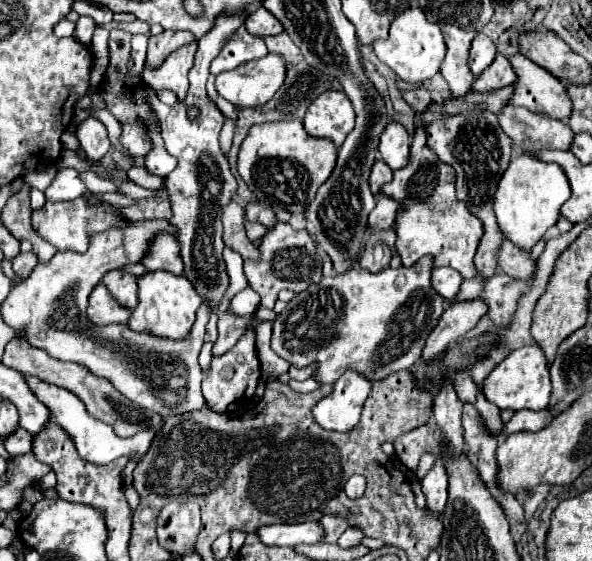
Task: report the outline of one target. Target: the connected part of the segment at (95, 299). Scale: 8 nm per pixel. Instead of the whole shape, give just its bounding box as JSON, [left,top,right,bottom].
[87,282,129,326]

